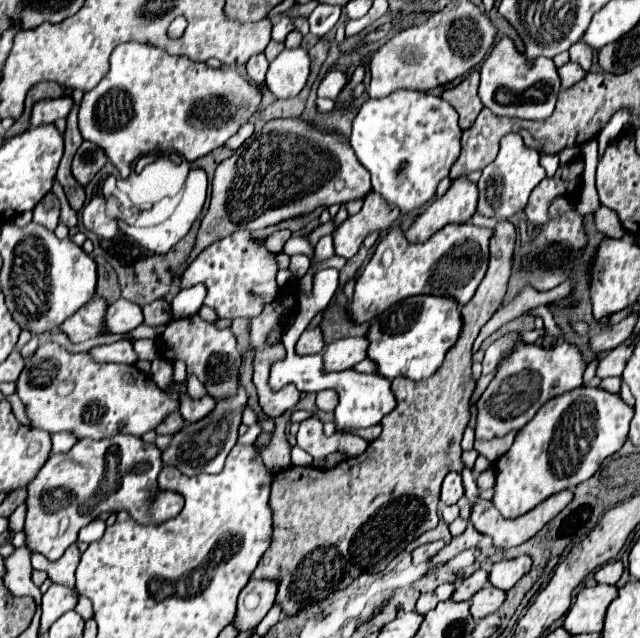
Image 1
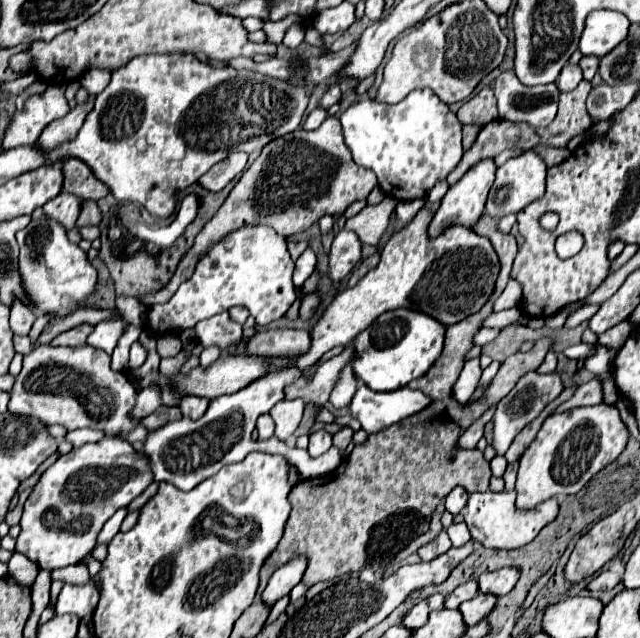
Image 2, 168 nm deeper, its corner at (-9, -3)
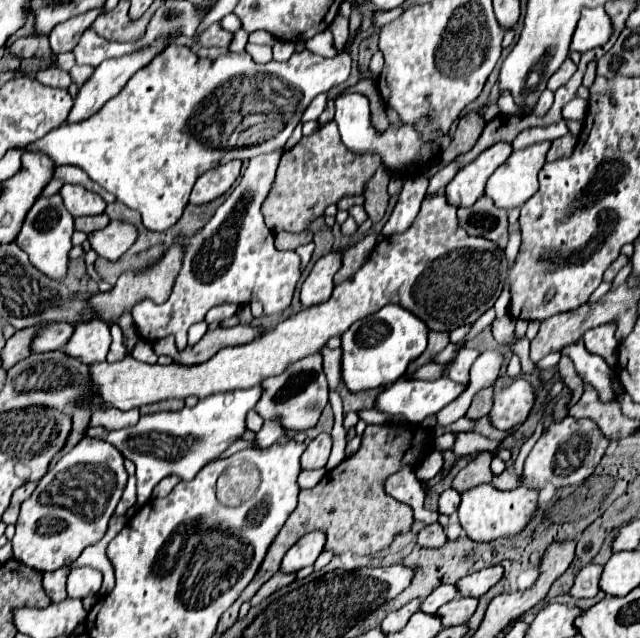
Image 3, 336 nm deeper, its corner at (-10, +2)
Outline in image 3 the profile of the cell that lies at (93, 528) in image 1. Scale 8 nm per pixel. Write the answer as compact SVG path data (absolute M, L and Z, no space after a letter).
M130 476L128 478L128 484L126 484L126 490L122 494L122 500L118 502L118 508L116 508L116 514L122 516L128 512L128 508L132 508L136 504L136 478Z

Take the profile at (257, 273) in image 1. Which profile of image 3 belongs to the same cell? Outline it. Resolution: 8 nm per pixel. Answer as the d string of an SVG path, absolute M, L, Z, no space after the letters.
M274 150L270 154L260 154L250 160L240 184L232 190L232 194L224 200L224 204L216 210L216 214L210 218L210 222L198 230L192 238L186 238L184 244L184 258L182 258L182 268L180 274L174 280L170 298L164 304L154 304L152 300L142 300L132 308L132 316L138 328L138 334L146 342L156 342L158 338L164 336L174 336L178 350L186 348L186 332L192 324L202 322L206 312L222 302L232 302L232 304L250 304L252 300L260 300L264 306L264 314L276 314L282 312L290 306L294 286L301 276L301 262L296 252L280 252L274 248L272 242L272 232L264 224L262 216L262 204L264 198L268 198L272 190L272 182L276 176L278 162L282 158L282 150Z

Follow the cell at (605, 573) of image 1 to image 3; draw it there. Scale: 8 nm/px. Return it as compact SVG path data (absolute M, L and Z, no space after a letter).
M588 564L584 566L576 578L574 578L574 586L570 588L570 596L572 598L592 598L598 594L598 582L600 582L600 574L602 574L602 566L596 564Z

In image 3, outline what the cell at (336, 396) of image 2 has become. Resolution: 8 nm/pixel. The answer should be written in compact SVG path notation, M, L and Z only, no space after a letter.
M324 346L324 350L320 350L322 354L322 366L324 366L324 374L328 378L328 386L332 390L340 388L342 382L340 382L340 358L342 358L342 350L336 348L336 350L330 350L328 346Z

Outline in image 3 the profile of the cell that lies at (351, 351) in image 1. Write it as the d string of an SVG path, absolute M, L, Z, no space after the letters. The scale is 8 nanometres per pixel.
M312 354L308 358L302 358L300 362L292 362L284 374L278 374L276 378L266 378L262 384L264 394L260 396L260 402L254 406L254 410L264 420L280 420L280 426L284 430L308 430L316 426L324 406L328 404L328 384L326 376L322 372L322 356Z

